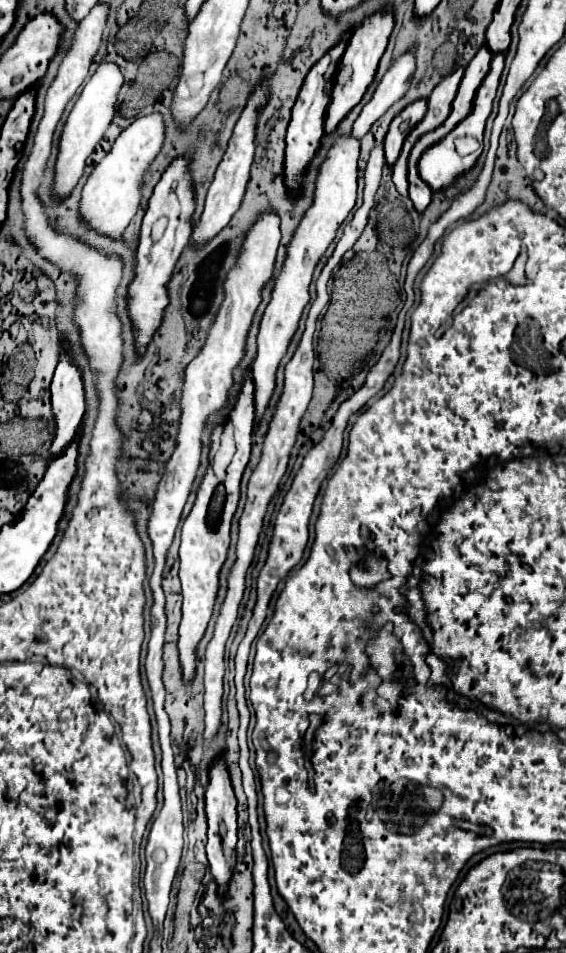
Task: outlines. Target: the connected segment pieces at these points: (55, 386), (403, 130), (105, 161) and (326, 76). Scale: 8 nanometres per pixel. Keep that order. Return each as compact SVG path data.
M61 351L61 359L51 379L49 391L51 391L51 409L55 423L55 435L49 447L49 455L51 459L55 459L75 439L77 429L81 425L81 417L85 413L81 371L71 363L65 351Z
M417 99L415 103L407 105L389 125L389 133L385 137L385 157L387 163L393 165L397 161L397 155L401 151L401 143L405 141L405 135L409 135L409 131L423 119L427 111L427 101L425 99Z
M157 113L133 121L117 137L113 149L93 169L81 193L79 217L89 225L89 229L115 241L123 237L129 221L133 219L141 203L143 175L149 171L151 161L159 155L161 145L163 145L163 119Z
M347 31L341 41L331 47L309 71L309 75L305 77L303 81L303 87L297 95L297 101L293 105L293 111L291 111L291 123L289 123L289 129L287 129L287 157L285 157L285 179L287 179L287 187L291 191L291 195L295 195L301 187L301 181L303 181L303 175L305 175L305 167L309 165L309 161L313 159L315 151L319 149L319 139L323 137L325 129L325 115L327 115L327 107L329 107L329 101L331 101L331 91L333 91L333 81L335 81L335 73L339 69L339 61L345 53L345 47L347 47L347 41L351 37L351 31Z

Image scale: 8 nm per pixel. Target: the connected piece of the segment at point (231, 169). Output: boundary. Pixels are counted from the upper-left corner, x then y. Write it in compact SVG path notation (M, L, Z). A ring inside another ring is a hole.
M261 83L257 87L257 91L253 93L253 97L249 99L241 119L237 121L235 125L235 131L233 131L233 137L229 139L229 147L215 171L215 177L211 181L211 187L207 191L207 197L205 197L205 209L201 213L201 219L199 223L193 225L193 233L191 233L191 241L189 245L201 249L203 245L207 245L227 223L229 219L233 217L233 213L237 211L237 207L241 205L241 199L245 195L245 187L247 187L247 181L249 181L249 171L251 171L251 163L253 163L253 153L255 153L255 127L257 127L257 107L263 107L265 105L265 83Z

